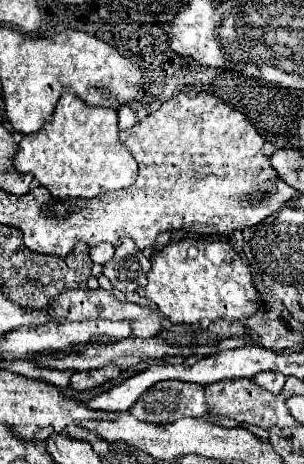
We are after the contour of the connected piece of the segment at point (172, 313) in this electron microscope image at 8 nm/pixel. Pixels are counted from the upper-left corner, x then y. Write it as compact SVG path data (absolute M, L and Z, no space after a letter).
M184 238L170 242L154 254L148 270L148 284L138 290L174 324L198 324L226 316L230 320L248 318L258 308L258 292L252 284L250 270L242 264L238 252L220 240Z

